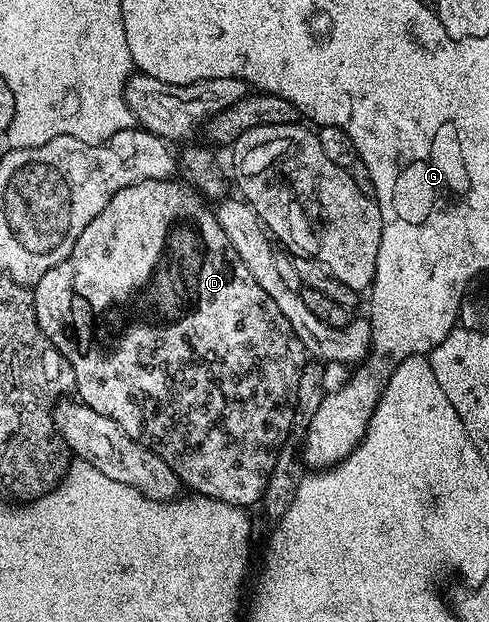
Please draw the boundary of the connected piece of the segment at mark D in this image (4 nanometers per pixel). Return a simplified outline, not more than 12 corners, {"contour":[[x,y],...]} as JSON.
{"contour":[[179,179],[33,292],[82,404],[263,500],[305,350]]}

